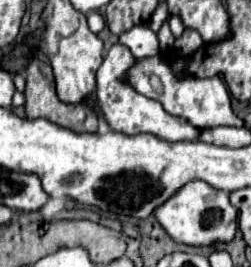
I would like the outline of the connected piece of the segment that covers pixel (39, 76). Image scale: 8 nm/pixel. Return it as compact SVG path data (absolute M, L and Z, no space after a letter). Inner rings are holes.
M36 51L30 65L28 65L28 79L26 79L26 117L28 119L48 119L60 127L72 129L74 133L96 133L98 131L98 117L86 105L66 105L56 97L54 75L48 57L42 51Z

